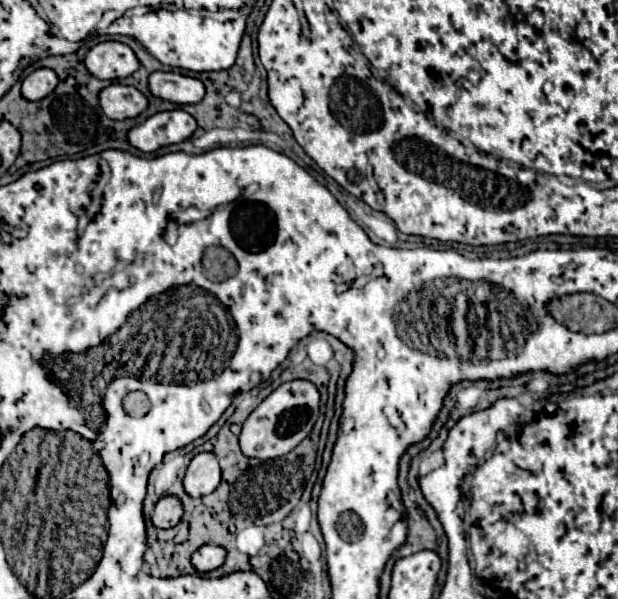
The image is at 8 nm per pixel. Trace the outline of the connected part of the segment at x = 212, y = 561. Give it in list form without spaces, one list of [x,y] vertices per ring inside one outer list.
[[[202,545],[194,555],[192,555],[192,565],[196,567],[196,571],[206,573],[206,571],[214,571],[218,569],[226,559],[226,549],[222,545]]]

